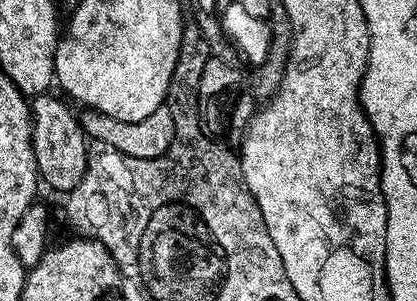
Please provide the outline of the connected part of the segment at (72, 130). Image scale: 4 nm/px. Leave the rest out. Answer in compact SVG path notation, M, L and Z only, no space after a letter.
M43 94L33 97L32 115L34 125L32 126L32 146L34 147L34 157L38 167L39 177L50 188L55 188L59 194L65 194L75 188L84 178L88 151L88 137L82 131L82 125L77 115L66 109L65 99L57 100L54 94Z

